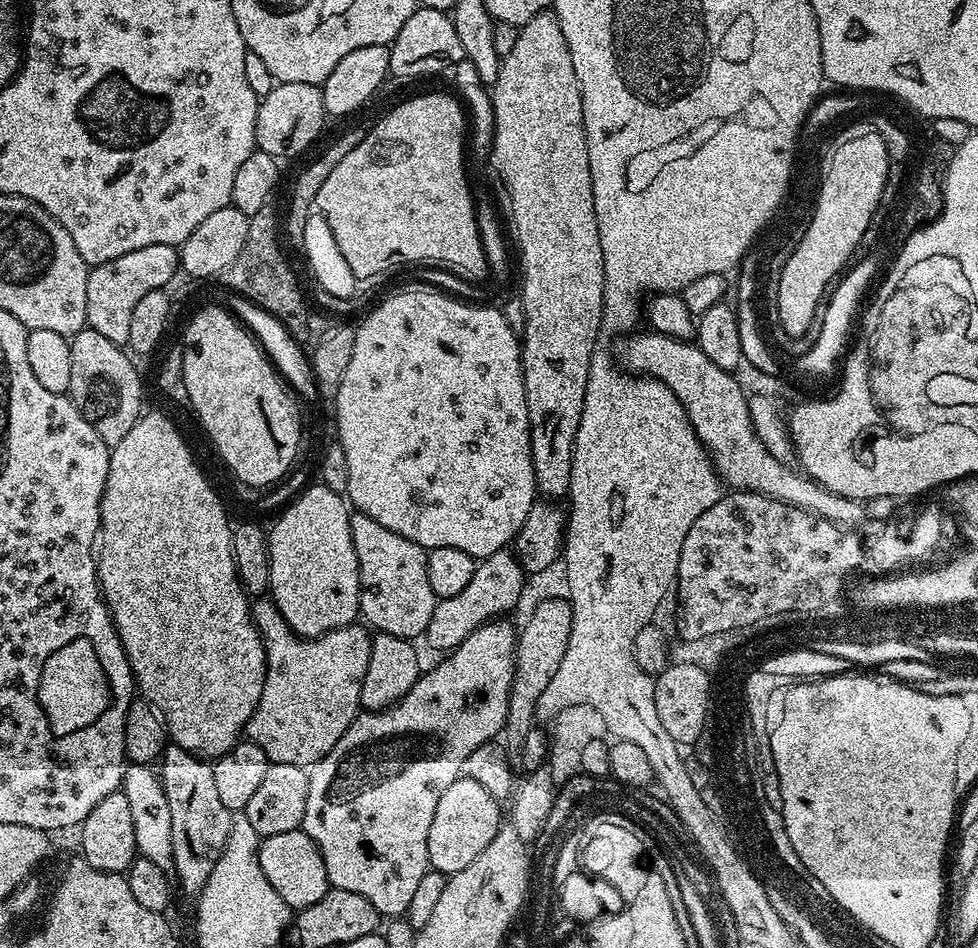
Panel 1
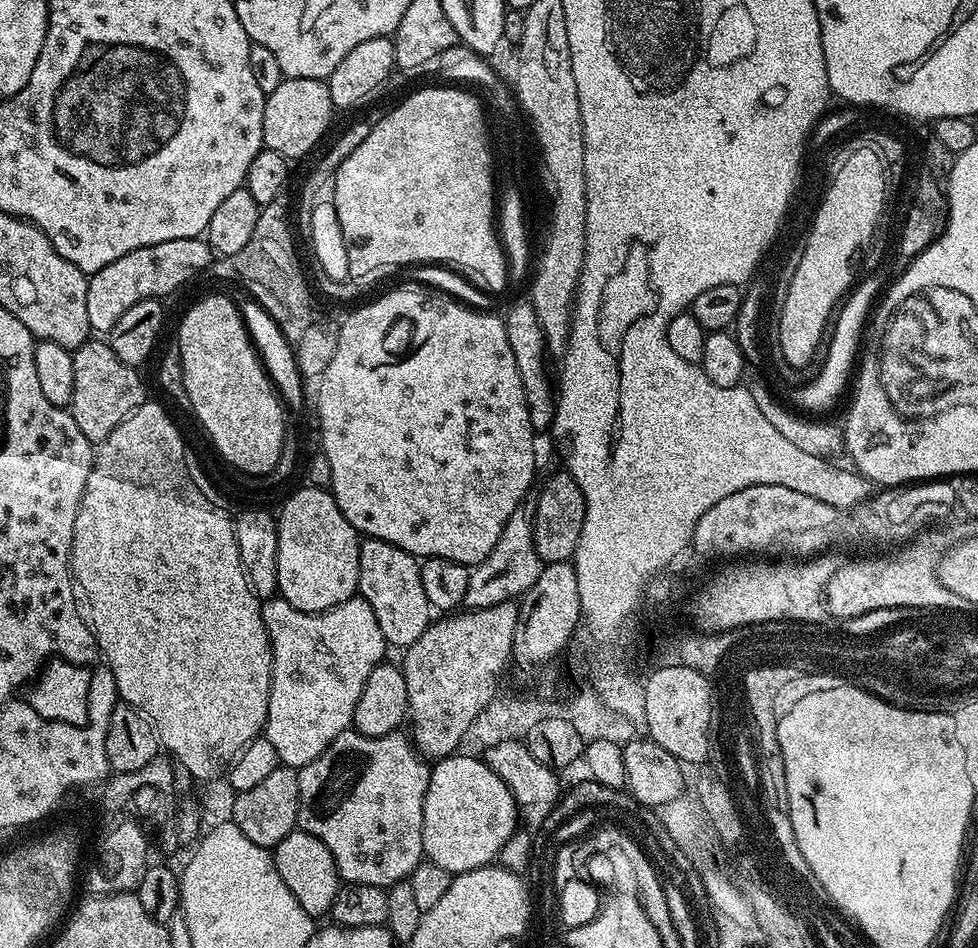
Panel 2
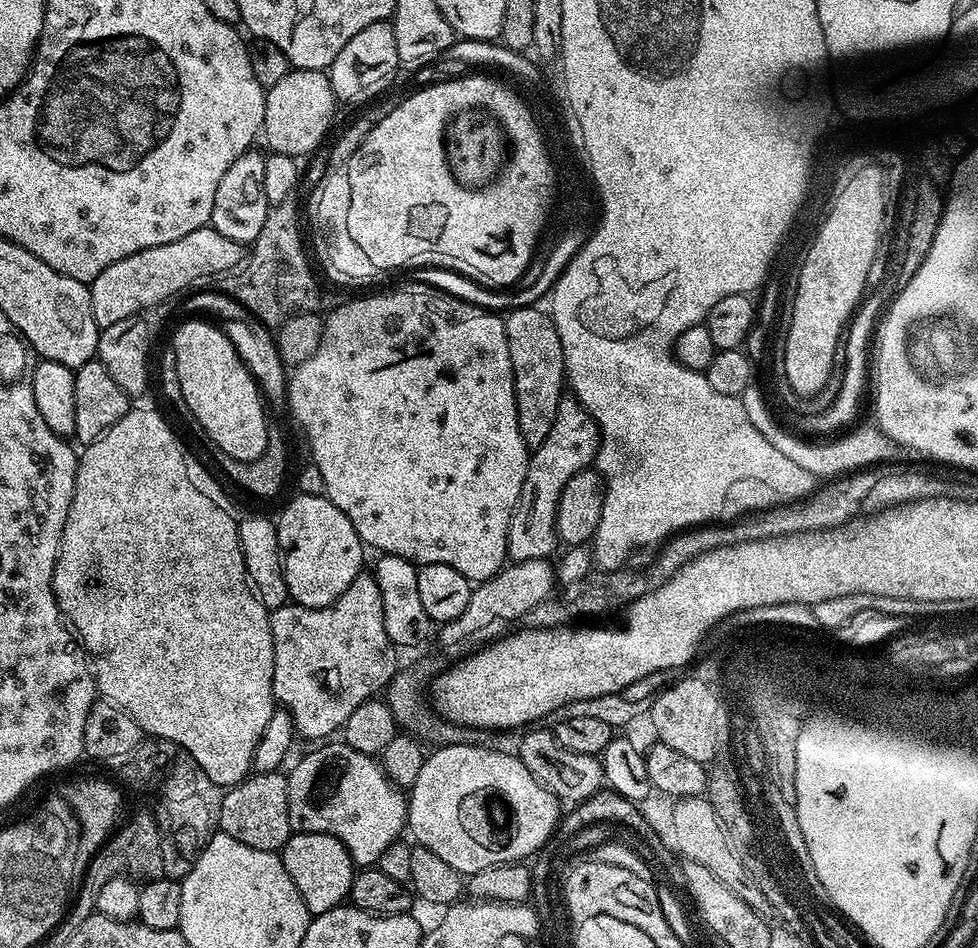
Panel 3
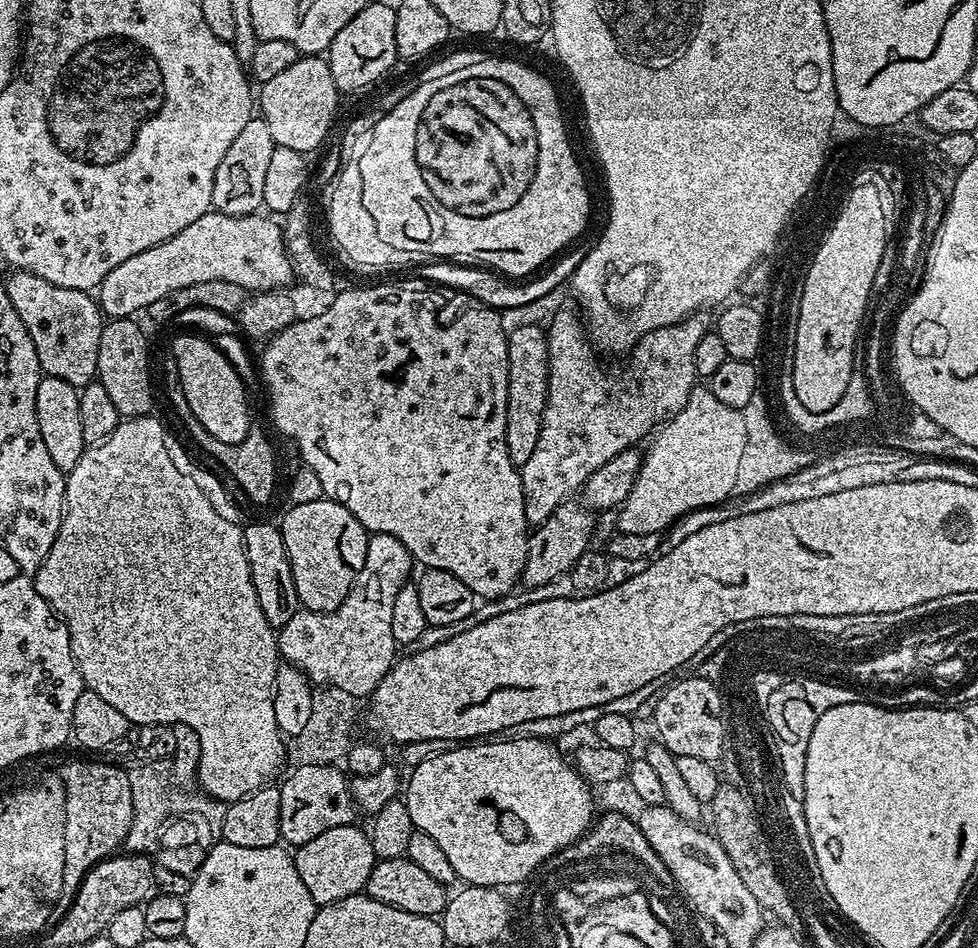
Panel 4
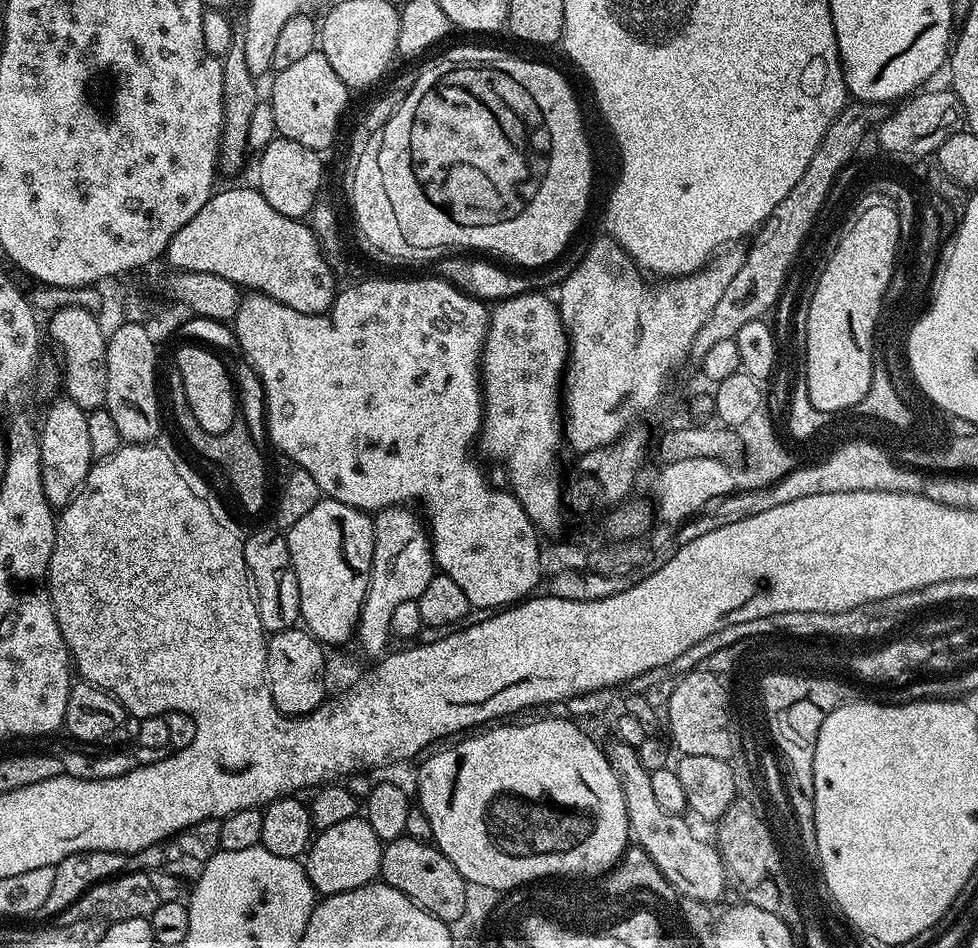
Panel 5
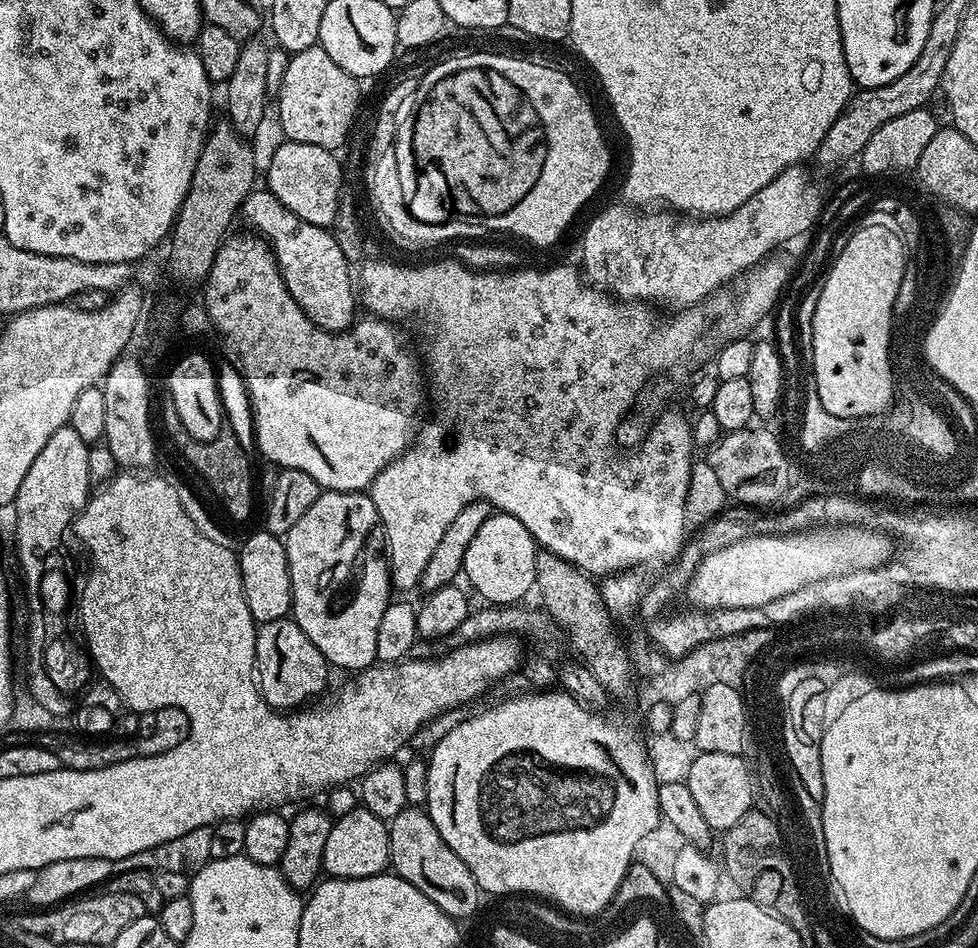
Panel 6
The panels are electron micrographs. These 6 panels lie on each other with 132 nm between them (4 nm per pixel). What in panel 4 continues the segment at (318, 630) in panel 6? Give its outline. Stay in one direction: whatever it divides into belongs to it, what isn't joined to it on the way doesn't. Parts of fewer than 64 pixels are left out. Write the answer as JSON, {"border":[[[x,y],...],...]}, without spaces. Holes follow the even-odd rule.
{"border":[[[323,498],[301,505],[292,504],[278,527],[282,542],[286,542],[286,554],[290,558],[290,570],[294,574],[294,586],[298,590],[301,605],[309,612],[333,612],[350,594],[362,566],[366,562],[366,546],[369,532],[350,514],[345,504]]]}

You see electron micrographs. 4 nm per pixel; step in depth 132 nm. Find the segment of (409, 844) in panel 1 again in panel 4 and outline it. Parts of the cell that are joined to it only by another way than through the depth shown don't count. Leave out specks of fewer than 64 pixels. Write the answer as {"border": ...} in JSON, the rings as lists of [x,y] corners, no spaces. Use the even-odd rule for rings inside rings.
{"border":[[[331,764],[293,767],[284,784],[279,785],[282,794],[280,839],[285,845],[305,844],[310,838],[318,838],[318,834],[326,834],[326,830],[334,826],[346,826],[357,819],[358,809],[348,789],[349,777],[338,769]]]}

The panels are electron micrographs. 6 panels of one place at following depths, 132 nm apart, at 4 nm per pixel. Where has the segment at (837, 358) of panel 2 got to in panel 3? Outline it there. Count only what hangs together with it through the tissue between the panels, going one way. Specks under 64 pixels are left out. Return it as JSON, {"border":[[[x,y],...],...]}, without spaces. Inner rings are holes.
{"border":[[[869,293],[863,302],[857,307],[844,338],[843,355],[846,358],[846,366],[842,379],[838,383],[838,390],[832,404],[816,414],[802,414],[797,420],[793,431],[810,438],[824,438],[835,435],[848,427],[851,427],[858,419],[863,396],[866,396],[870,380],[870,359],[868,360],[868,344],[872,338],[872,332],[878,318],[883,311],[884,301],[880,296]]]}

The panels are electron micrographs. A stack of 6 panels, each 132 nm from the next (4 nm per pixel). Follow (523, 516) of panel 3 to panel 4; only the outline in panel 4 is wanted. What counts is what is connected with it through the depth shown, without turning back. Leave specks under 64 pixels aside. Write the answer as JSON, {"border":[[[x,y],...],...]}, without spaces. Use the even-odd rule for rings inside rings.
{"border":[[[564,308],[561,312],[554,313],[552,321],[546,324],[549,392],[534,454],[530,455],[525,465],[518,468],[520,485],[524,491],[526,518],[532,526],[544,524],[560,504],[573,499],[583,489],[590,474],[598,470],[598,466],[606,466],[606,462],[610,462],[614,454],[622,454],[622,450],[639,445],[643,436],[651,437],[661,425],[684,409],[686,402],[692,397],[692,389],[698,384],[694,350],[710,330],[710,320],[704,314],[693,314],[679,320],[677,324],[647,332],[636,341],[630,352],[632,368],[640,376],[630,377],[627,384],[622,377],[596,368],[597,353],[586,335],[585,321],[577,313],[576,316],[570,309]]]}

